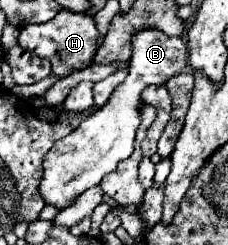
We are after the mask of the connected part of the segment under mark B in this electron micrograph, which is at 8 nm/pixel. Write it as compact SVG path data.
M155 27L133 33L131 39L131 59L123 85L111 93L107 105L95 109L89 117L85 117L75 131L67 137L55 141L53 149L49 149L47 159L43 161L43 181L41 181L41 197L45 203L55 205L59 209L71 205L77 195L101 183L101 179L111 173L119 161L127 159L133 153L135 131L141 125L141 93L151 85L165 85L167 79L183 73L187 69L187 45L183 37L171 37Z

